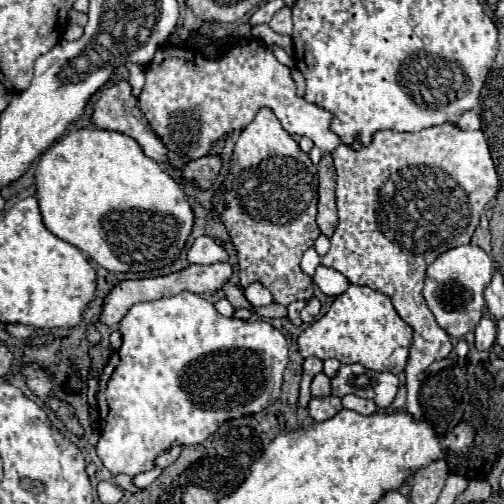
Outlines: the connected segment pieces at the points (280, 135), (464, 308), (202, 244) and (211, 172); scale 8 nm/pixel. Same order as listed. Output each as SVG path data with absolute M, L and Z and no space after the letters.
M264 107L258 111L254 121L240 133L234 155L230 161L230 173L226 177L226 207L222 211L222 219L232 237L232 243L238 251L238 267L240 267L240 283L248 287L258 281L270 289L272 297L280 305L288 305L298 299L312 299L314 281L300 269L302 253L314 245L320 229L316 225L316 203L318 203L318 173L316 165L310 161L308 153L304 153L298 143L286 133L274 115L272 109Z
M470 243L448 249L428 265L422 295L436 323L450 337L464 337L474 331L478 321L484 317L484 287L492 279L492 273L494 265L490 255Z
M198 237L194 245L188 251L188 261L190 263L200 263L200 265L210 265L210 263L220 263L228 261L228 251L214 241L212 237Z
M208 155L208 157L200 157L196 161L188 161L182 169L182 179L186 181L196 181L194 187L198 189L210 189L212 181L216 179L218 171L222 167L222 159L220 155Z

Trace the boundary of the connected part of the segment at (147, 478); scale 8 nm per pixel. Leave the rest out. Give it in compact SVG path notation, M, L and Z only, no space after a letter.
M152 469L152 471L146 471L146 473L138 473L136 477L132 477L132 483L136 485L136 487L140 487L140 489L144 489L144 487L148 487L158 475L162 473L162 469Z

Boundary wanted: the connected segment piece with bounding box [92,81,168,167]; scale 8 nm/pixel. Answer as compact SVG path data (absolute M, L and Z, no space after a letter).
M120 81L120 83L106 85L100 89L100 99L96 101L96 107L92 113L92 123L100 129L110 129L110 131L130 135L132 139L138 141L138 145L150 159L168 167L168 149L164 149L164 143L160 141L160 137L156 137L156 131L148 125L148 119L142 115L140 107L138 107L138 99L132 95L128 81Z

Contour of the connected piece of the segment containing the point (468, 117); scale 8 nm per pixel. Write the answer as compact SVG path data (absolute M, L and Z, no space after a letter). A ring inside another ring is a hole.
M468 111L468 113L464 113L462 119L458 121L458 127L460 127L460 129L480 129L480 121L478 121L476 113Z

